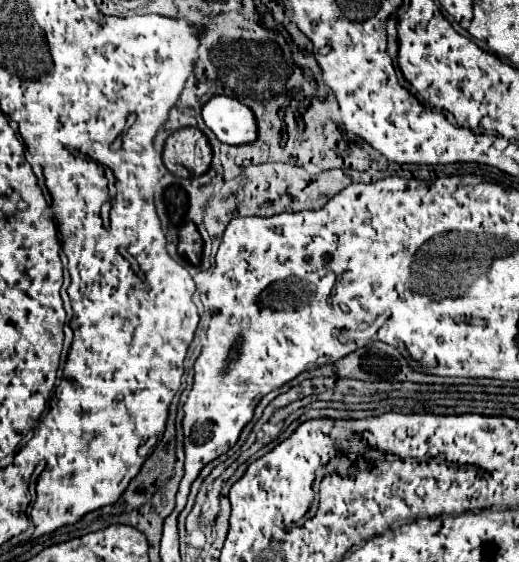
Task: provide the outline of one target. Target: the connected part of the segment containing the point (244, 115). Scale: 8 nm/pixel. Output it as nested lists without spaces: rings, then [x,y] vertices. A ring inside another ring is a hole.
[[[214,95],[202,107],[202,119],[212,133],[228,145],[252,143],[258,135],[254,113],[240,101],[224,95]]]

